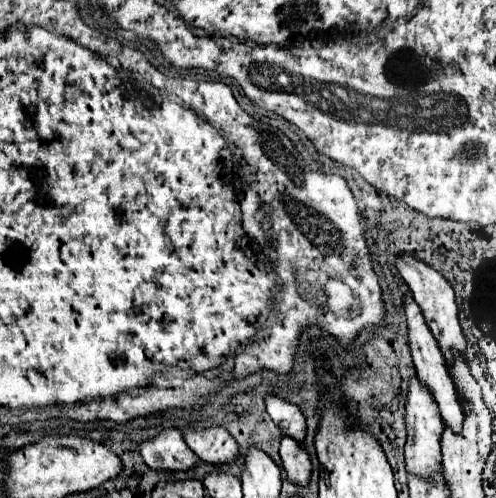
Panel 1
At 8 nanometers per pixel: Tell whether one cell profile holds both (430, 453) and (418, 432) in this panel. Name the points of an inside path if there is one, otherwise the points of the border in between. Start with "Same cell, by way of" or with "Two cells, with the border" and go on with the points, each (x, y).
Same cell, by way of (423, 443)

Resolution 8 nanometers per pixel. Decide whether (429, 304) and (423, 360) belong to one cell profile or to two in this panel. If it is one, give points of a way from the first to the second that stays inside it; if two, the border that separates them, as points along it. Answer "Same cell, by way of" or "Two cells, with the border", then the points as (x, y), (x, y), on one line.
Two cells, with the border (409, 291), (411, 291), (416, 304), (420, 307), (424, 320), (436, 339), (441, 357), (444, 357), (449, 375), (451, 375)

